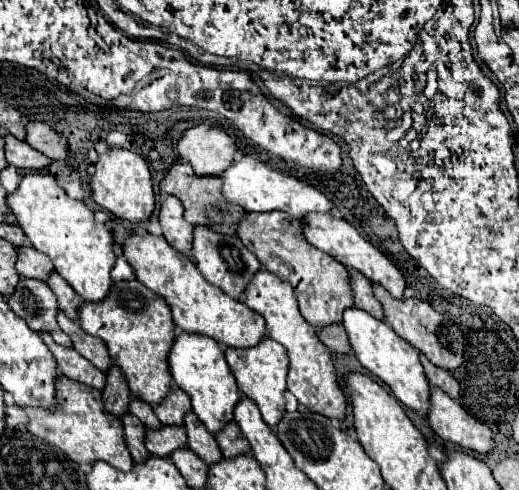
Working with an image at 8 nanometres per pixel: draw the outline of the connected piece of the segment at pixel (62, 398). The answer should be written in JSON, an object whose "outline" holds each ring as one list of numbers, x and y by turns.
{"outline":[[60,375,56,379,56,407,54,409,44,409,44,407,20,407,20,409,26,411,28,415,26,429,38,439,44,439,50,445,56,445,58,449,62,449,72,461,76,463,106,461,118,471,128,471,132,467,132,457,128,455,128,449,124,447,120,421,112,413,104,411,98,389,92,389,84,383,78,383]]}

